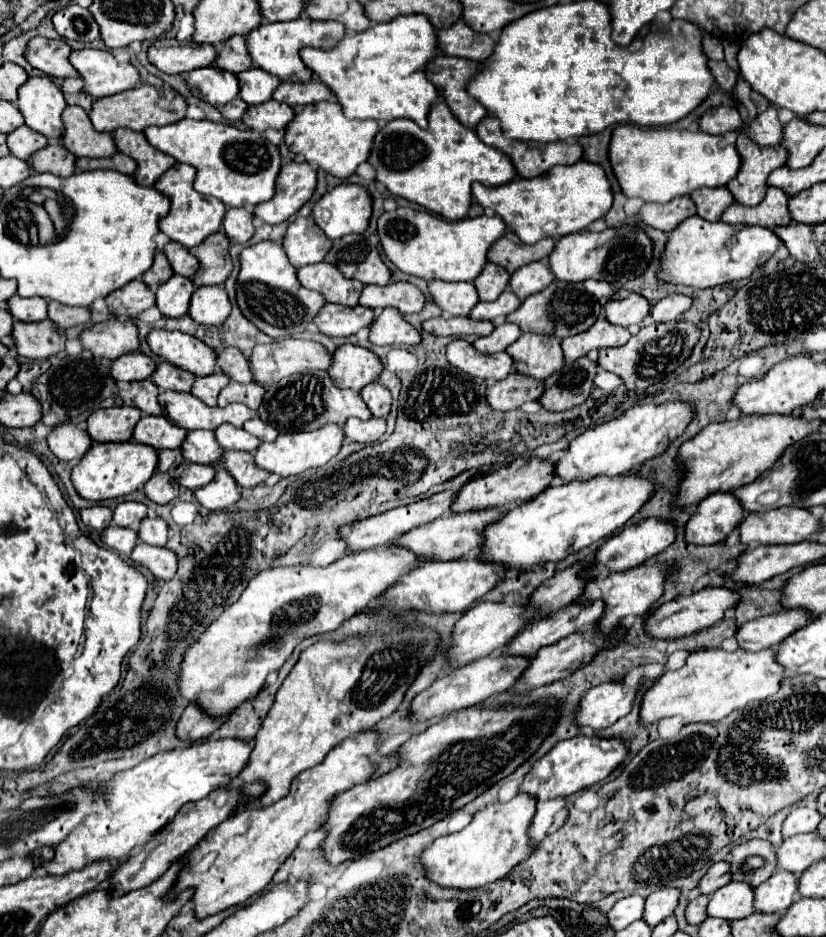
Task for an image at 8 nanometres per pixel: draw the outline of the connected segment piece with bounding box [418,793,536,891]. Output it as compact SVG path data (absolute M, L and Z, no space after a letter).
M518 793L514 799L506 803L492 803L480 809L470 825L462 831L438 837L422 855L420 865L428 881L438 883L440 887L454 887L462 891L470 891L492 881L502 879L510 873L514 865L524 861L532 853L532 845L528 841L528 825L536 811L536 799L526 793Z

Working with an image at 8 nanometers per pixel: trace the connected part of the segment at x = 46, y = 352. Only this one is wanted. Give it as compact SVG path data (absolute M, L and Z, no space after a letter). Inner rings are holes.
M36 321L36 323L14 323L12 337L16 339L16 351L28 359L48 359L60 351L64 351L66 333L64 329L56 329L52 321Z

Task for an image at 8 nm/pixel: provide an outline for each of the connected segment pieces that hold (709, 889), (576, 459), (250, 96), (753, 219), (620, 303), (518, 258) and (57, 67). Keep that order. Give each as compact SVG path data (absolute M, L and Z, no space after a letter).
M718 861L718 863L712 863L710 865L710 869L702 877L698 889L704 895L712 895L716 889L724 887L728 881L732 881L732 875L728 873L728 861Z
M680 401L664 403L664 405L638 405L628 409L622 417L612 419L608 423L596 425L594 429L584 431L576 437L564 455L554 463L556 477L562 481L588 481L598 475L616 477L622 473L630 473L646 459L652 459L666 451L672 439L676 439L692 419L692 407Z
M252 67L248 71L238 73L238 79L240 79L240 97L248 105L258 105L258 103L270 101L272 93L280 85L278 77L264 73L264 69L260 69L260 67Z
M770 187L764 201L746 207L746 205L730 205L730 209L724 211L720 217L724 223L744 223L744 225L760 225L768 229L776 229L778 225L790 225L792 217L788 213L788 201L790 195L786 195L782 189Z
M620 289L606 303L606 317L614 325L628 327L632 323L642 323L648 317L650 309L652 309L652 305L648 303L646 297Z
M504 233L504 237L490 249L488 261L502 265L510 273L532 263L548 259L548 253L556 247L554 239L540 239L536 245L524 245L514 233Z
M34 37L28 43L26 59L32 67L40 69L48 77L78 77L76 69L72 69L72 63L68 61L72 53L72 47L64 39L44 39Z

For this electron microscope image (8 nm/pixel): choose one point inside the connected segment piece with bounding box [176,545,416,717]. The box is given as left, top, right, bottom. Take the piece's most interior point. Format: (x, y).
(253, 637)

